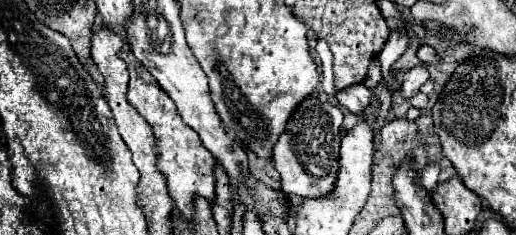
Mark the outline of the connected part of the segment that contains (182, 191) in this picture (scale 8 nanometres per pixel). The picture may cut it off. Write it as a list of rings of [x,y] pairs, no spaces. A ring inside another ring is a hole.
[[[130,45],[122,47],[120,57],[128,63],[128,73],[130,73],[128,103],[136,107],[136,111],[154,127],[154,135],[158,141],[158,157],[160,157],[158,169],[168,179],[170,197],[176,201],[176,207],[182,213],[182,217],[194,217],[196,197],[204,197],[210,201],[210,205],[214,205],[214,189],[216,189],[214,169],[218,163],[214,155],[202,145],[198,133],[194,133],[194,129],[190,129],[182,121],[182,117],[178,117],[178,111],[174,109],[174,101],[170,101],[170,97],[162,93],[162,89],[158,89],[154,77],[150,77],[146,67],[138,63],[134,53],[130,53]]]

